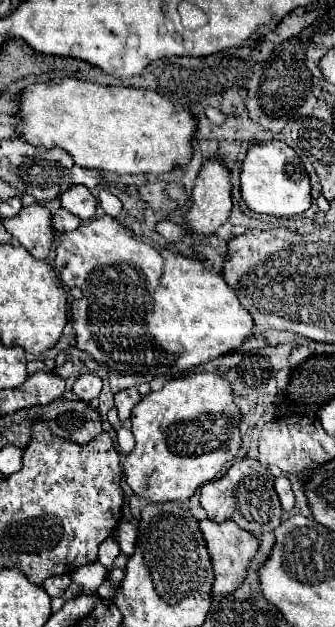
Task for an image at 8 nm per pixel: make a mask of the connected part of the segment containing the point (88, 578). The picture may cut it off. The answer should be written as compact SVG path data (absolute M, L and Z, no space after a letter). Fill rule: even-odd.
M90 563L88 567L78 567L70 575L72 583L82 587L80 595L94 595L96 589L106 581L106 577L108 577L108 571L100 563Z

